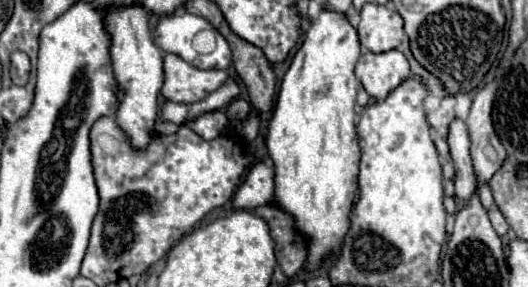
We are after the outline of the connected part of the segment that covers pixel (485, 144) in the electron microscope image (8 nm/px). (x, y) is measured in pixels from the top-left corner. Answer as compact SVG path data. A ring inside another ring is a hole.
M496 82L486 84L482 88L470 108L468 114L468 130L470 130L470 140L472 140L472 164L474 164L474 174L478 182L478 190L482 184L486 184L504 164L506 160L506 150L502 142L498 140L492 122L492 108L494 105L496 92Z

